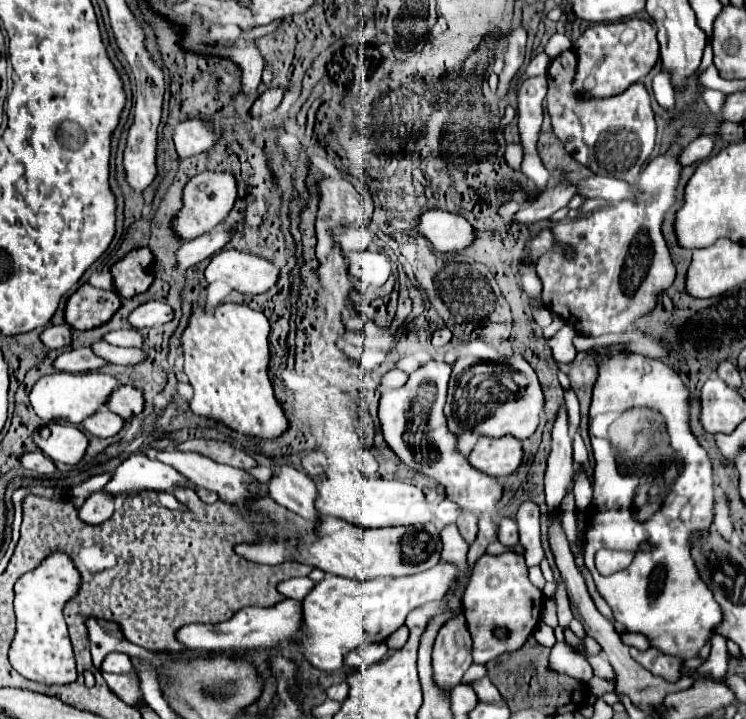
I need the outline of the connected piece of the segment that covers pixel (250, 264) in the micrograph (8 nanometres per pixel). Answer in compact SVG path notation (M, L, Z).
M222 250L212 256L206 268L206 280L222 280L242 294L264 294L276 286L280 268L272 262L238 250Z

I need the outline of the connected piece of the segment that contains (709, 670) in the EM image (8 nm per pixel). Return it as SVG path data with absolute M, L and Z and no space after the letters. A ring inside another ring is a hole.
M720 634L712 636L712 650L710 656L702 666L696 668L696 674L692 676L698 680L700 676L712 676L712 678L722 678L728 670L728 650L726 650L726 638L720 638Z

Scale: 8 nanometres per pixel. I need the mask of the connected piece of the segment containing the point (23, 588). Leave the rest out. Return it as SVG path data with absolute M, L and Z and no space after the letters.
M50 554L38 568L18 578L14 592L16 636L10 648L10 662L24 678L42 684L70 684L78 678L76 660L62 616L64 604L78 594L80 574L66 554Z

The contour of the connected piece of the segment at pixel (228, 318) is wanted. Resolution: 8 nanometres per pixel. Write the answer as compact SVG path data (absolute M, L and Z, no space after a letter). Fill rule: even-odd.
M222 304L214 310L214 314L206 314L202 308L192 314L188 328L184 330L182 336L182 348L184 348L184 372L194 388L194 398L190 402L190 408L196 416L216 420L234 432L262 440L280 438L288 430L288 418L280 402L276 400L274 388L268 378L268 362L270 362L270 348L266 344L268 334L270 334L270 324L266 316L248 306Z

